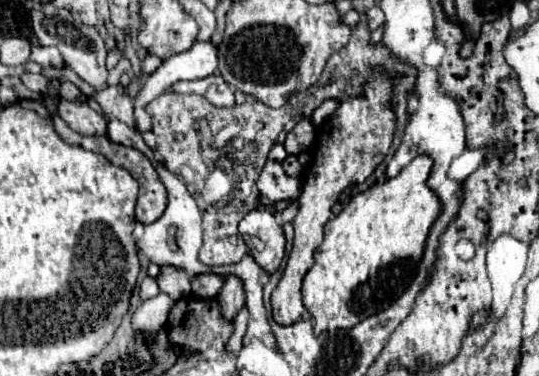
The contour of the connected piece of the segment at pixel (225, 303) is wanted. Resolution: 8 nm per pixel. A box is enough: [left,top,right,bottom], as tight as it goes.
[218,277,244,321]

